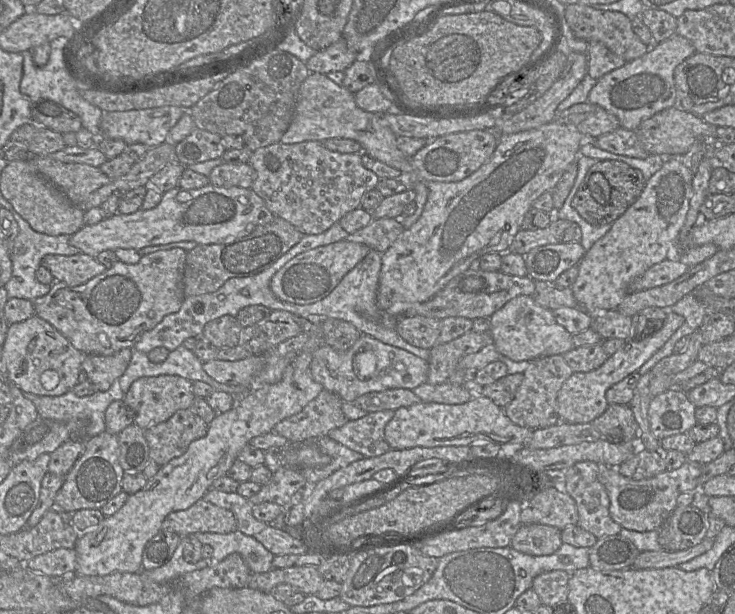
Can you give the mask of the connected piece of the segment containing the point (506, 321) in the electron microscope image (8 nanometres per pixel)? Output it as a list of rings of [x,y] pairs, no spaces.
[[[520,295],[509,300],[490,316],[490,334],[497,352],[514,361],[564,355],[573,346],[573,335],[558,324],[553,312],[538,305],[533,296]]]

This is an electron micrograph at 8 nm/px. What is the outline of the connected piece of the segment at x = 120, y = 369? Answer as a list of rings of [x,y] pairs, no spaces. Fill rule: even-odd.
[[[123,348],[108,356],[86,354],[82,362],[82,376],[92,382],[97,391],[106,391],[127,369],[131,352],[131,348]]]

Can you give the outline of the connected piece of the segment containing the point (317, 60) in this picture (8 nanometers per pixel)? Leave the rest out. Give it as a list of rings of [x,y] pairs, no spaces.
[[[342,37],[331,46],[317,51],[315,55],[305,62],[305,65],[310,72],[326,75],[335,71],[344,72],[359,57],[360,54],[351,48]]]

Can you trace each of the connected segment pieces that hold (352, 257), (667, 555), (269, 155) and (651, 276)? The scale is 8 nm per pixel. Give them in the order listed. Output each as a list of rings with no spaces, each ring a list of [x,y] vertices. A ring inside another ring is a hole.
[[[344,239],[302,252],[288,261],[273,276],[270,282],[271,291],[279,300],[290,304],[316,303],[328,296],[370,250],[371,248],[365,244]]]
[[[705,537],[701,543],[683,551],[668,552],[663,549],[659,551],[642,551],[636,557],[631,568],[649,569],[676,567],[704,554],[712,548],[713,544],[714,539]]]
[[[320,141],[273,143],[254,150],[249,163],[256,171],[252,189],[275,216],[287,220],[303,234],[320,234],[326,231],[346,213],[360,207],[365,193],[375,189],[379,181],[378,175],[363,165],[361,153],[331,151]]]
[[[665,259],[650,267],[643,275],[638,277],[630,286],[630,292],[639,292],[650,288],[662,286],[682,276],[689,266],[679,260]]]

